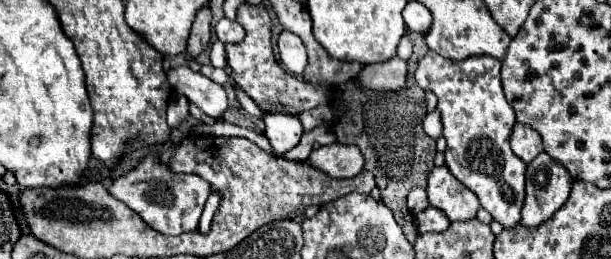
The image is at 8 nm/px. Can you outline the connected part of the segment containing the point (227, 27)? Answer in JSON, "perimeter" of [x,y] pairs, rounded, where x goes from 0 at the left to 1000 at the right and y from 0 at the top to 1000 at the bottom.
{"perimeter":[[[363,69],[354,93],[354,131],[363,170],[390,170],[399,154],[399,108],[390,85],[380,85],[373,69]]]}

